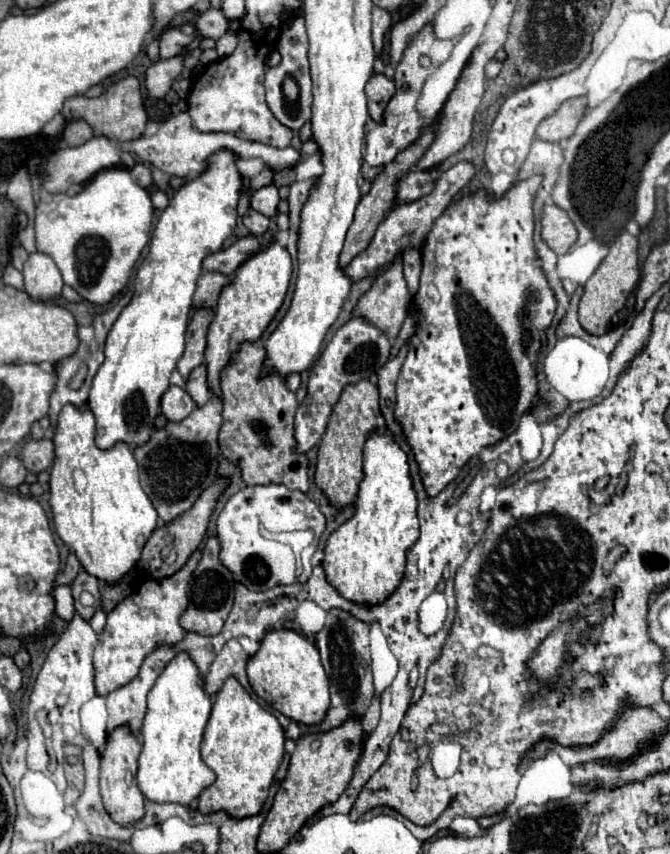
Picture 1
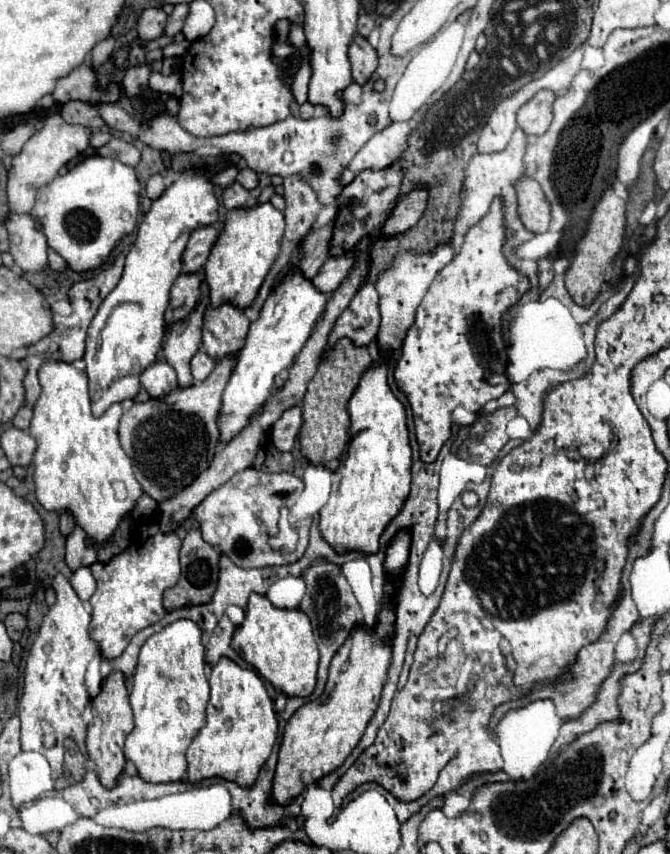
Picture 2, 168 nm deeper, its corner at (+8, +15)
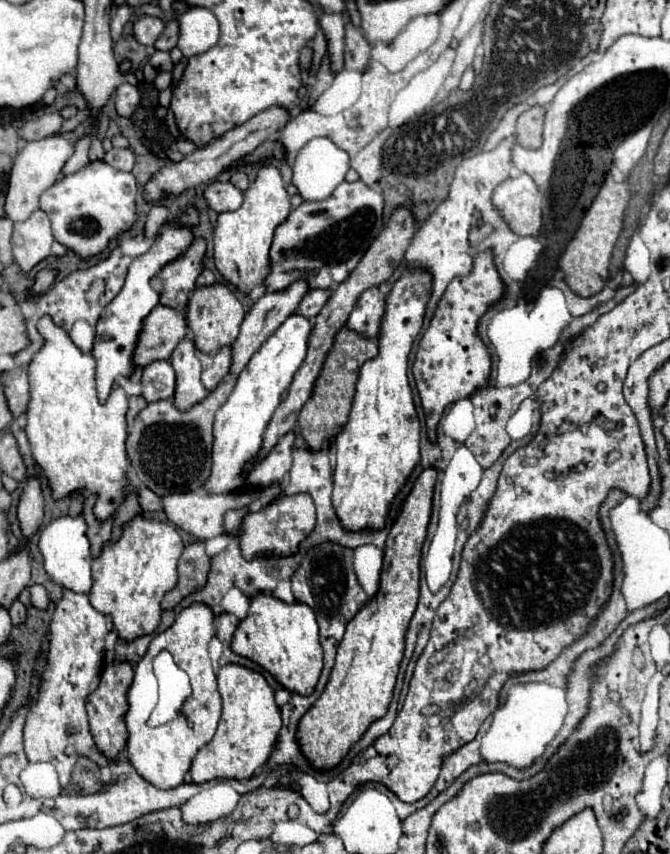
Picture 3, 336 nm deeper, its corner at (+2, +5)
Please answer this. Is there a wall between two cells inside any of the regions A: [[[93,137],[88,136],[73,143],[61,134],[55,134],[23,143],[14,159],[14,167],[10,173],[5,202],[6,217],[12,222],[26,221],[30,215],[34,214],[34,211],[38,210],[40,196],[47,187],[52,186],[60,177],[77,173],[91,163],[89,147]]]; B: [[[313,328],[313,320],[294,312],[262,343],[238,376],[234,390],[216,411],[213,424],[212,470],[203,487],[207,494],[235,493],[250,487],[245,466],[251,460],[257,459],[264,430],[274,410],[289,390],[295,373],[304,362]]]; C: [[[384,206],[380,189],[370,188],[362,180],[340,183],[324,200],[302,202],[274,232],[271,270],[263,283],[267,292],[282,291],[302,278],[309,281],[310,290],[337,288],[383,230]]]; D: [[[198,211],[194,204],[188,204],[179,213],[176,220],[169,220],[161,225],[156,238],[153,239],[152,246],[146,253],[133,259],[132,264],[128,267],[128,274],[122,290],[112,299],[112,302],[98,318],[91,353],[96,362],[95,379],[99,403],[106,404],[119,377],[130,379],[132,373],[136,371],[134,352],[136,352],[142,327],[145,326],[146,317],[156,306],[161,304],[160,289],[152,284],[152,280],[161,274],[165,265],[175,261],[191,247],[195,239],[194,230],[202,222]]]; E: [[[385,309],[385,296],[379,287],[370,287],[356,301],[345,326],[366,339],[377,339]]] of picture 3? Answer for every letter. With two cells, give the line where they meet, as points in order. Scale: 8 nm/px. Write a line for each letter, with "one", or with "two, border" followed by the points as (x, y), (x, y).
A: two, border (75, 143), (73, 153), (65, 161), (61, 169), (62, 175)
B: one
C: one
D: one
E: one

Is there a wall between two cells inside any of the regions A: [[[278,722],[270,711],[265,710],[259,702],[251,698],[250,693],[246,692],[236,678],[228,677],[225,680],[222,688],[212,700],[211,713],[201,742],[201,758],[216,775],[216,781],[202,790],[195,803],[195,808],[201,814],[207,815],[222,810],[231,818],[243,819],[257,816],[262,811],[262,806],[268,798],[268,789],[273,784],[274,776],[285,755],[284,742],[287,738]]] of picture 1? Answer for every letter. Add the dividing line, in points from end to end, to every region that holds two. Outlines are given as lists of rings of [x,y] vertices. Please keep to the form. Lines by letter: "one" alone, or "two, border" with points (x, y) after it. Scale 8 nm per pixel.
A: one

